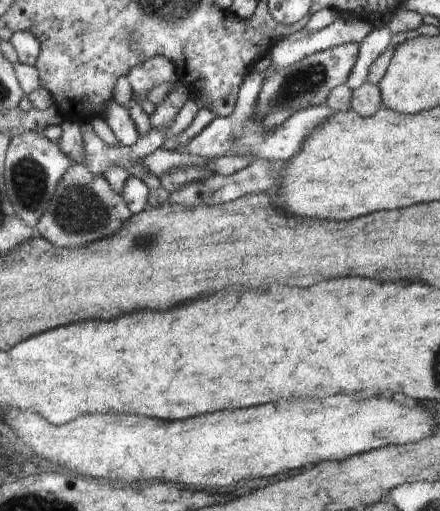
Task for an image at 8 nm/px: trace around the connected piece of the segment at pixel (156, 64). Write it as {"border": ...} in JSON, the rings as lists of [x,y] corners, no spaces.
{"border":[[[164,56],[152,57],[147,64],[142,63],[138,64],[138,66],[132,66],[127,78],[132,90],[138,93],[143,92],[145,86],[148,87],[149,92],[152,92],[152,88],[156,84],[178,82],[176,66]]]}

